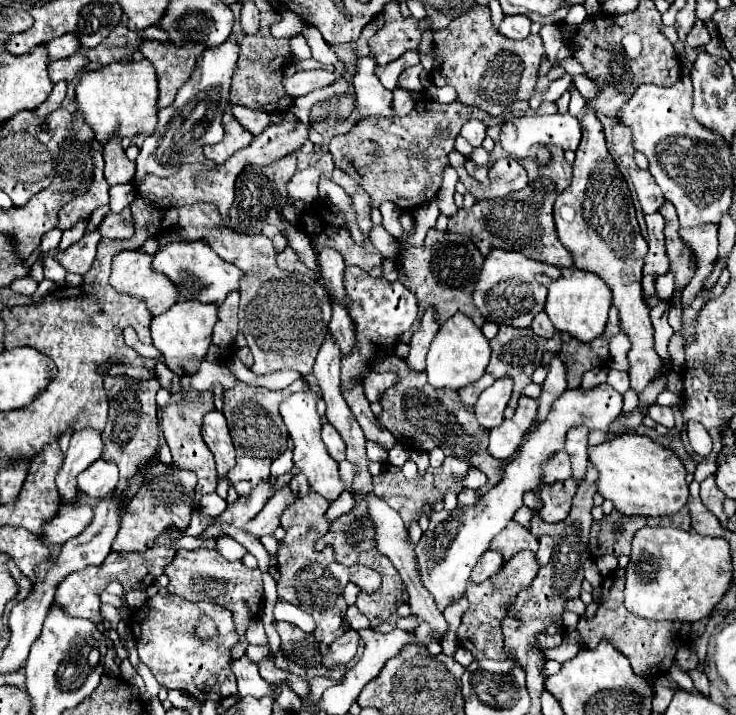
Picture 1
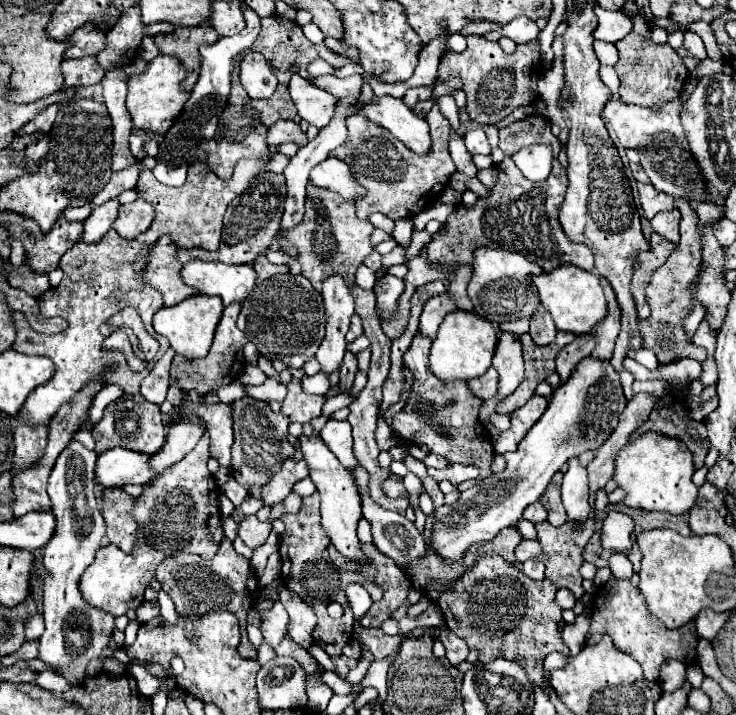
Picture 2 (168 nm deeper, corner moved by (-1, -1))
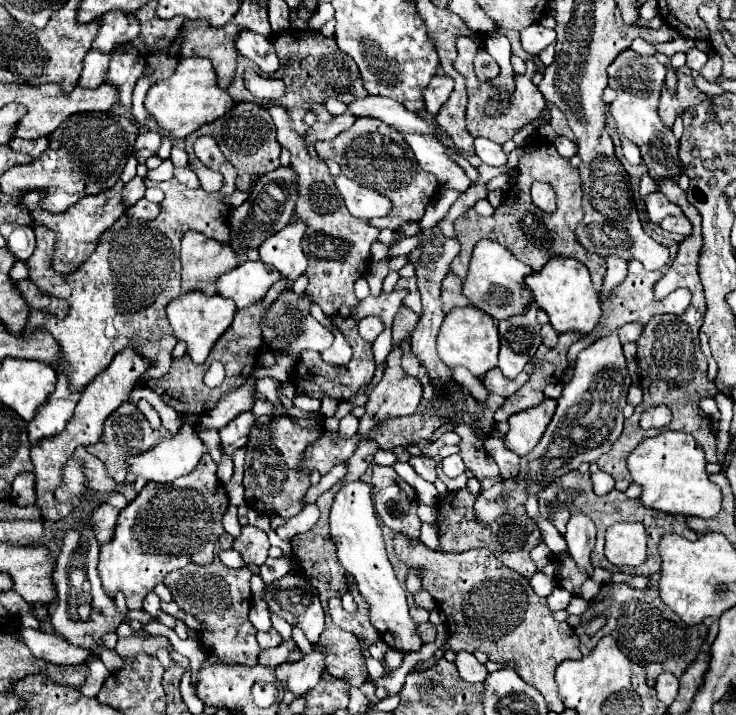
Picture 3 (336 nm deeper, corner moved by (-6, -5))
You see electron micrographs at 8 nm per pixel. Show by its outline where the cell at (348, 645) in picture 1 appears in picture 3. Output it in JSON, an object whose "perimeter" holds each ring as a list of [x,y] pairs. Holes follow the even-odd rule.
{"perimeter":[[[293,640],[283,642],[283,644],[281,644],[281,646],[277,646],[277,648],[263,650],[257,662],[259,662],[259,664],[263,664],[263,666],[271,666],[271,668],[275,668],[275,666],[283,664],[283,662],[287,660],[287,654],[289,654],[291,650],[295,650],[295,648],[297,648],[297,646],[293,644]]]}

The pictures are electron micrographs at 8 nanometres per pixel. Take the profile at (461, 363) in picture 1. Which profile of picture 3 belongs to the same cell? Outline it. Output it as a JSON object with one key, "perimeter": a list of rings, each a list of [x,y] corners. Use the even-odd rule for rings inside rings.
{"perimeter":[[[473,306],[451,310],[441,324],[441,330],[437,336],[437,352],[439,352],[439,358],[443,364],[463,366],[477,378],[485,376],[485,372],[489,372],[491,368],[497,366],[499,334],[497,334],[495,320],[489,314],[485,314]]]}

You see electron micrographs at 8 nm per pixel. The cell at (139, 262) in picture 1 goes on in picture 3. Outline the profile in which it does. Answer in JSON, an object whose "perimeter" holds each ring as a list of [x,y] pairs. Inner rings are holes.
{"perimeter":[[[187,232],[181,246],[181,264],[183,292],[201,290],[207,296],[213,296],[217,294],[213,280],[233,270],[239,264],[239,254],[233,252],[229,244],[205,238],[205,234],[199,232]]]}

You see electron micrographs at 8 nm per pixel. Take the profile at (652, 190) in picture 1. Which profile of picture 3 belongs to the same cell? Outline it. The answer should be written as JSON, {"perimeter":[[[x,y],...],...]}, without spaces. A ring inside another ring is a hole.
{"perimeter":[[[653,192],[645,198],[645,208],[649,214],[649,220],[659,224],[665,216],[681,216],[681,208],[675,206],[673,202],[669,202],[661,192]]]}

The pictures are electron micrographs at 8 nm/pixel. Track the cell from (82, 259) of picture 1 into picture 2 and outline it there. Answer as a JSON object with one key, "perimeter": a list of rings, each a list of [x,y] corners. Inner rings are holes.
{"perimeter":[[[108,200],[106,204],[98,206],[84,222],[84,234],[80,238],[80,242],[84,244],[94,244],[98,242],[112,226],[112,222],[116,220],[118,214],[118,200]]]}

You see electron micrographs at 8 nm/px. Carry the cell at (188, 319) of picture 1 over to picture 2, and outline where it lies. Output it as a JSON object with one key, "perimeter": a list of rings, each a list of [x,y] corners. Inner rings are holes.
{"perimeter":[[[196,294],[190,296],[188,300],[182,300],[176,306],[170,308],[160,308],[154,316],[154,330],[168,338],[170,346],[176,350],[176,354],[184,356],[186,360],[194,360],[194,358],[204,358],[210,350],[212,338],[214,338],[214,330],[216,324],[222,316],[224,304],[218,296],[204,296],[204,294]]]}

